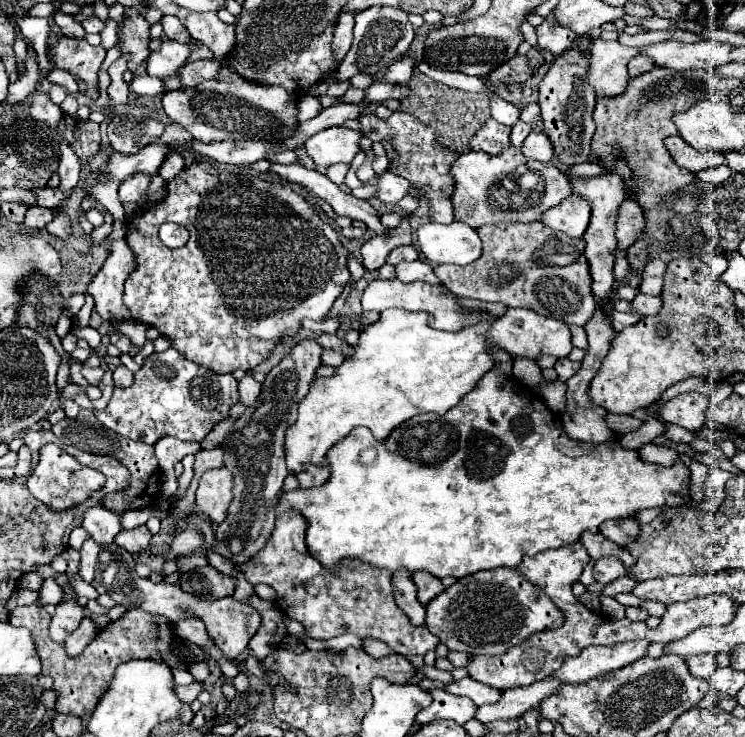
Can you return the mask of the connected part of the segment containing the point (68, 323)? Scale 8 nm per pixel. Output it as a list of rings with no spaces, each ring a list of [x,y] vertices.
[[[63,312],[59,317],[57,324],[55,325],[57,335],[62,339],[64,338],[71,330],[73,326],[72,317],[66,312]]]

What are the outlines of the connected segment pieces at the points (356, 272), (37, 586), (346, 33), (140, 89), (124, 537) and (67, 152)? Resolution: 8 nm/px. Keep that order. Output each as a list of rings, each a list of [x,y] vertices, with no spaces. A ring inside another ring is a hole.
[[[352,254],[348,258],[348,270],[351,274],[353,282],[357,282],[363,276],[365,270],[361,262],[359,262]]]
[[[29,572],[29,574],[23,574],[23,576],[19,578],[17,586],[19,586],[19,588],[25,588],[25,590],[41,590],[43,578],[41,578],[39,574],[35,574],[35,572]]]
[[[355,13],[341,14],[336,26],[333,39],[333,50],[337,60],[337,67],[349,51],[353,40],[353,27],[355,25]]]
[[[149,75],[135,77],[132,83],[128,85],[128,89],[137,95],[156,96],[165,93],[164,82]]]
[[[137,526],[133,530],[123,530],[121,534],[117,534],[115,544],[131,554],[137,554],[149,546],[149,540],[151,540],[151,532],[147,530],[147,526]]]
[[[67,142],[59,144],[59,158],[61,158],[59,160],[59,174],[61,174],[59,186],[67,192],[65,198],[69,198],[69,194],[73,192],[81,176],[81,160]]]

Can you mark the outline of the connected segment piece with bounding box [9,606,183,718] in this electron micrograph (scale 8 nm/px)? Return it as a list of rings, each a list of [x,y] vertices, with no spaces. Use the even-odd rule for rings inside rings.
[[[37,606],[15,608],[9,616],[9,622],[13,626],[23,626],[23,628],[31,630],[31,636],[37,644],[37,654],[43,664],[43,676],[53,678],[53,690],[57,692],[55,710],[63,712],[63,714],[79,716],[79,718],[89,716],[95,710],[101,696],[109,690],[115,668],[119,664],[129,662],[133,658],[147,660],[147,658],[151,658],[151,652],[155,652],[155,650],[159,650],[159,652],[181,652],[183,650],[183,640],[175,634],[175,630],[171,630],[167,616],[155,616],[155,620],[153,620],[153,614],[147,614],[141,608],[131,608],[131,610],[127,610],[125,616],[121,616],[115,622],[109,622],[105,628],[101,628],[97,632],[97,636],[93,638],[93,642],[79,656],[67,658],[65,648],[61,644],[55,644],[47,634],[49,620],[51,620],[51,616],[43,608],[37,608]]]

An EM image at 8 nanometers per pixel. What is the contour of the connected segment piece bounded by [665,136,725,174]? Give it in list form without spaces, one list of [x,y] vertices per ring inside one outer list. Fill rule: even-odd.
[[[681,136],[665,138],[665,146],[667,146],[671,158],[675,160],[675,164],[685,168],[685,170],[689,170],[689,172],[693,172],[693,174],[697,174],[701,170],[709,170],[709,168],[721,166],[725,162],[723,154],[699,152],[693,146],[689,146]]]

